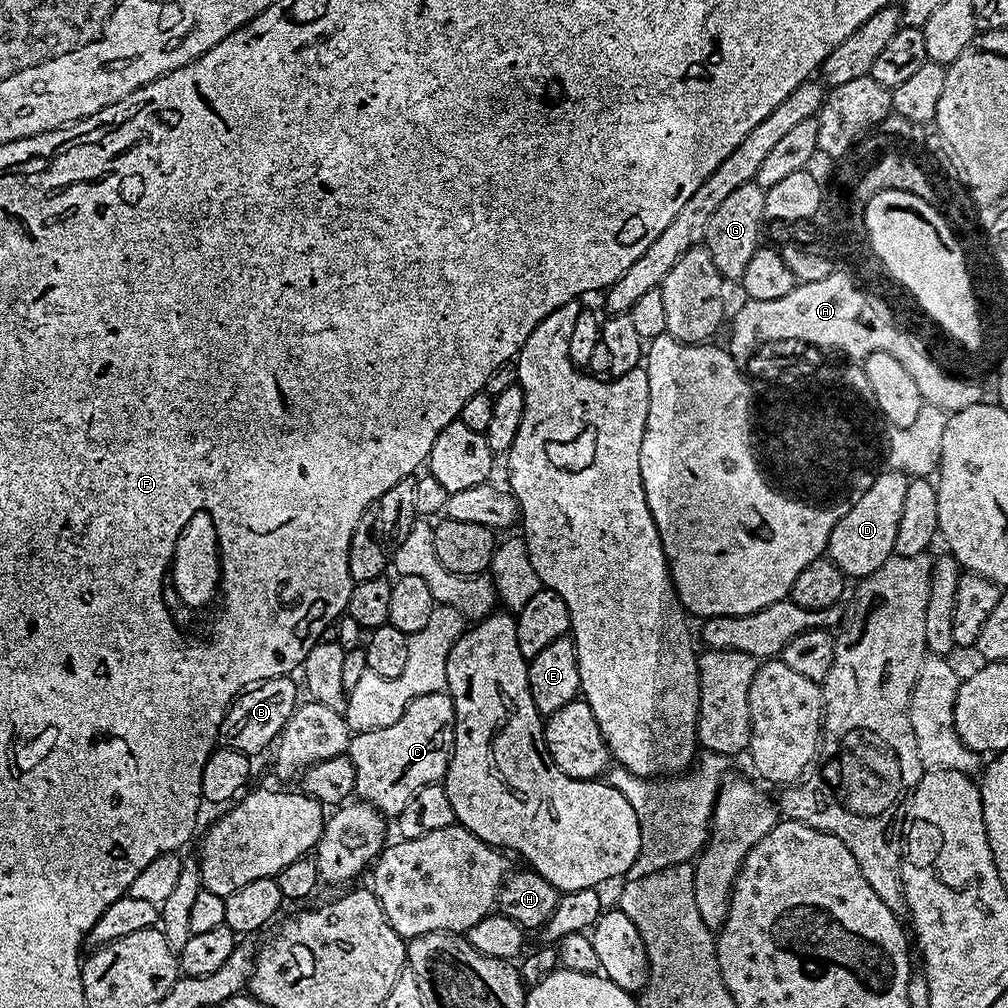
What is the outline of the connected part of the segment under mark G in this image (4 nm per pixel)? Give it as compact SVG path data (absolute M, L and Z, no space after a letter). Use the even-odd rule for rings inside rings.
M754 182L738 186L738 190L731 192L723 200L722 206L718 206L714 218L710 218L710 226L706 226L704 244L710 258L714 258L714 266L718 266L725 281L743 281L746 266L750 266L750 260L754 258L757 248L761 247L760 223L765 223L766 220L764 194L765 189L758 187Z

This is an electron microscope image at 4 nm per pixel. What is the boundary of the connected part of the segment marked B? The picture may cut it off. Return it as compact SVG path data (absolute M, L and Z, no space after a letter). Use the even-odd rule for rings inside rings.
M291 675L275 676L269 680L263 680L260 684L245 688L232 701L228 713L224 716L218 737L219 743L223 747L244 752L250 758L255 757L255 752L262 751L268 743L269 747L279 737L280 731L298 707L296 684L292 679Z

